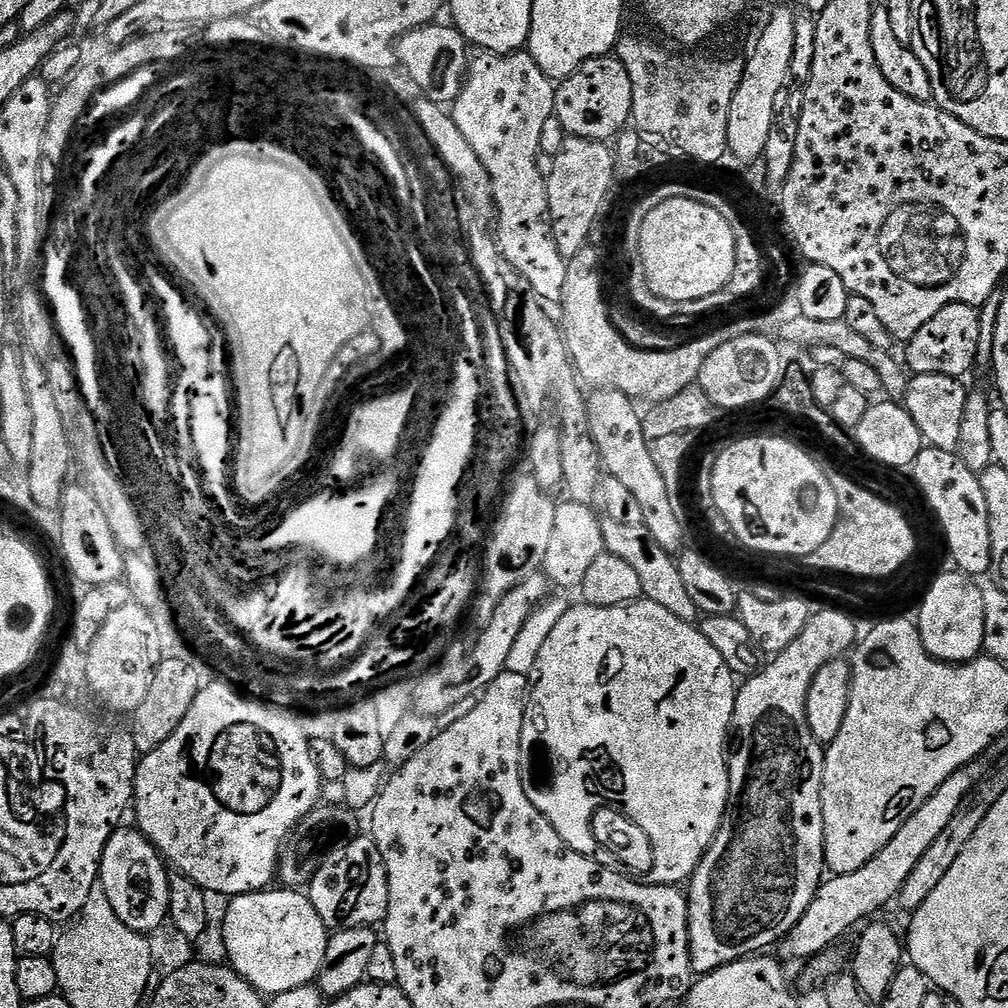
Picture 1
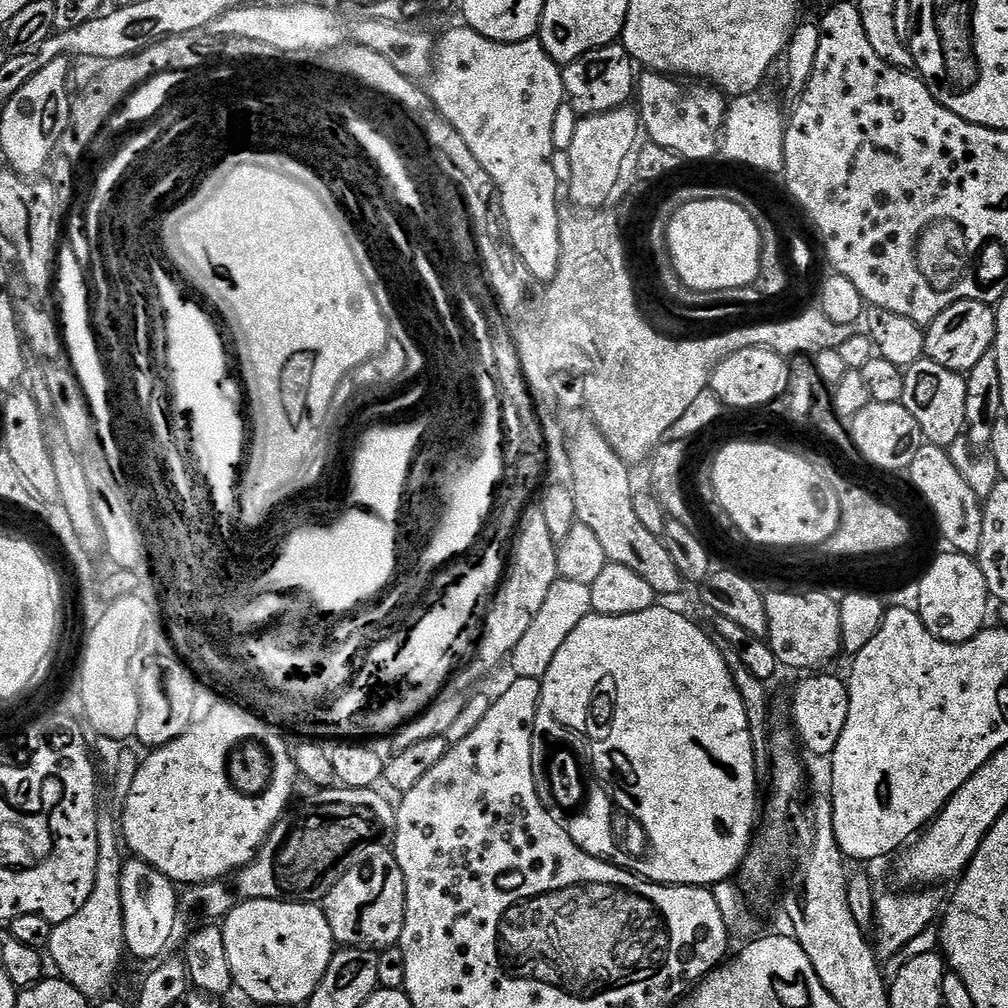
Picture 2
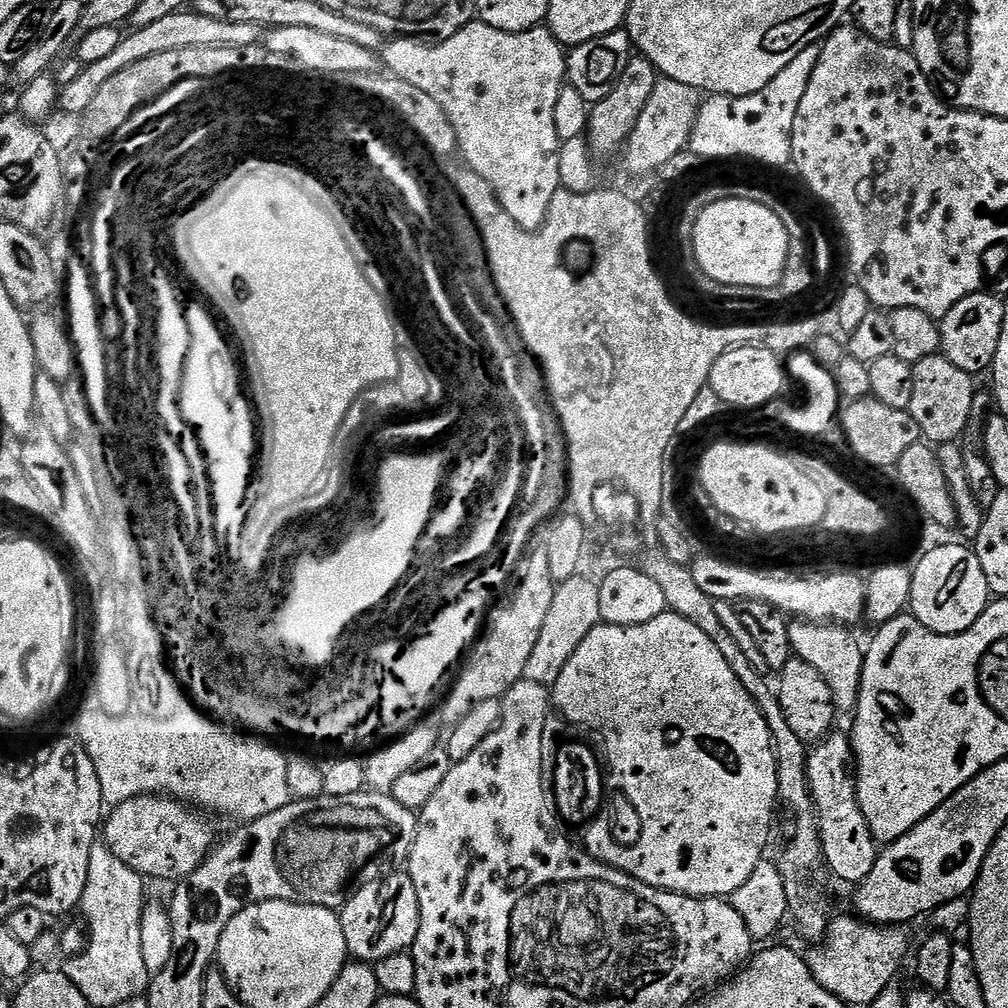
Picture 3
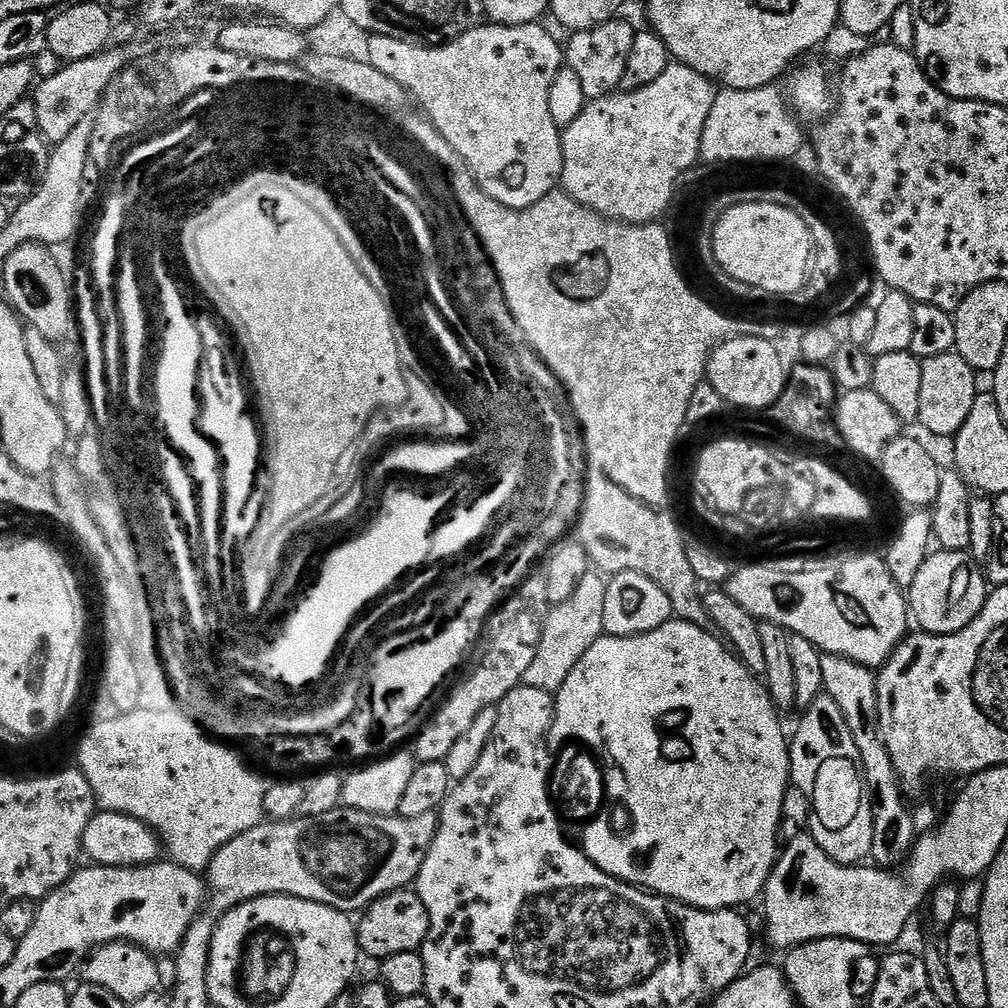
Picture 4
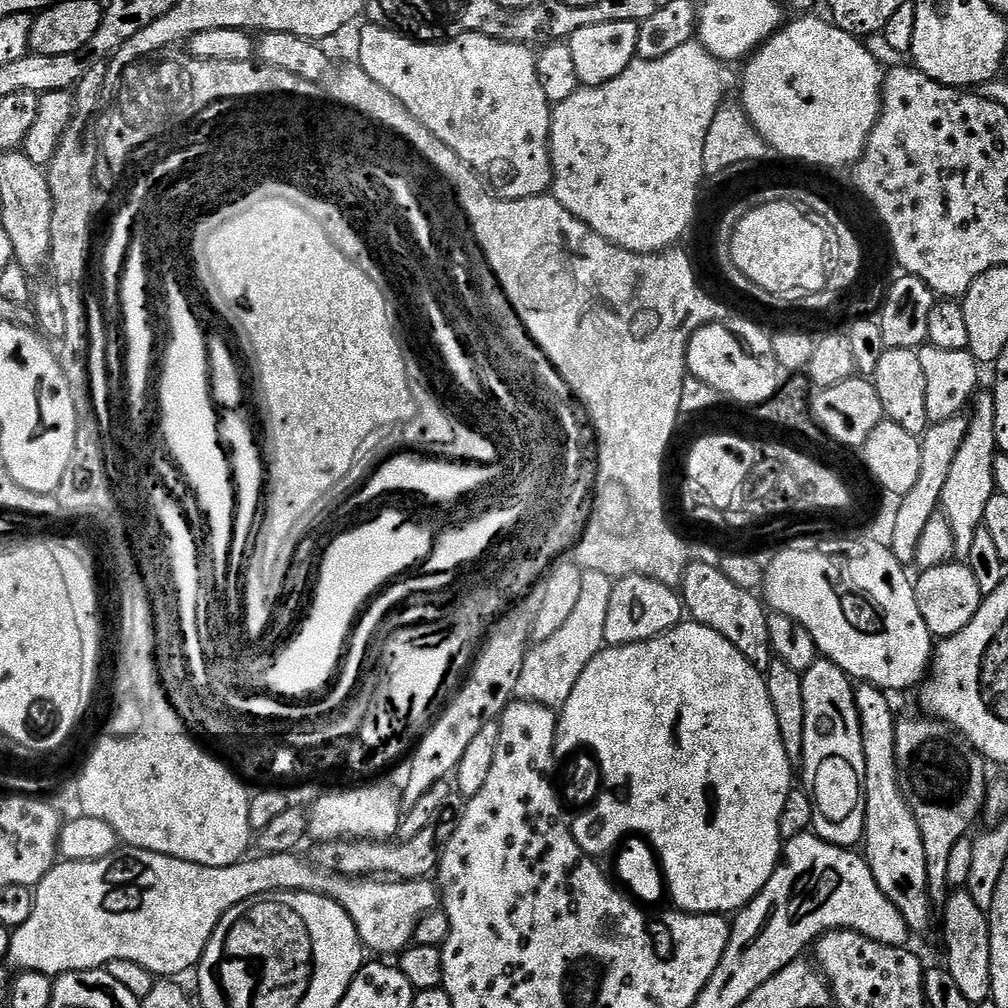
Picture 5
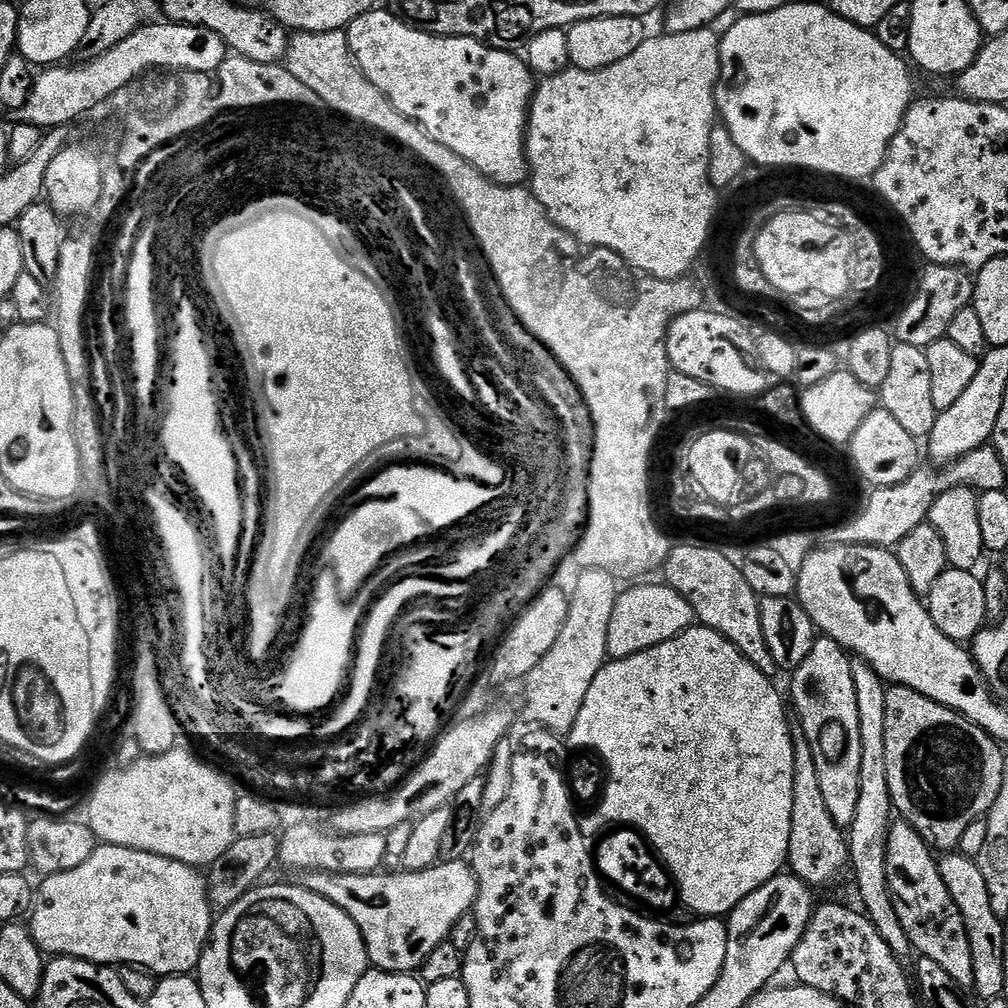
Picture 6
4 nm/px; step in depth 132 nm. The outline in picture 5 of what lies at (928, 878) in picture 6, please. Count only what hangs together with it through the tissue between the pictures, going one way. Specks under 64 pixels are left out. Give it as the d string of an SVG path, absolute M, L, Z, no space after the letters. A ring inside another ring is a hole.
M861 683L855 689L856 709L860 715L860 733L866 758L866 778L864 779L864 839L862 852L874 874L874 882L898 906L898 914L908 923L913 933L924 932L932 924L934 909L928 893L928 875L926 874L926 846L922 846L922 830L918 830L918 822L914 822L914 814L900 789L900 775L896 765L896 722L897 713L892 713L889 693L883 688L875 688L872 684Z

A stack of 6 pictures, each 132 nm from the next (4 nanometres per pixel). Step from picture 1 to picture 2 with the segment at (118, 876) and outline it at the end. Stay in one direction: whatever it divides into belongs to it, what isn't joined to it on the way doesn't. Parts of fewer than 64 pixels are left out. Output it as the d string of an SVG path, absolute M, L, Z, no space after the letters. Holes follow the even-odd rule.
M129 859L120 875L124 944L127 953L140 960L158 957L169 944L180 916L178 890L172 880L144 860Z

